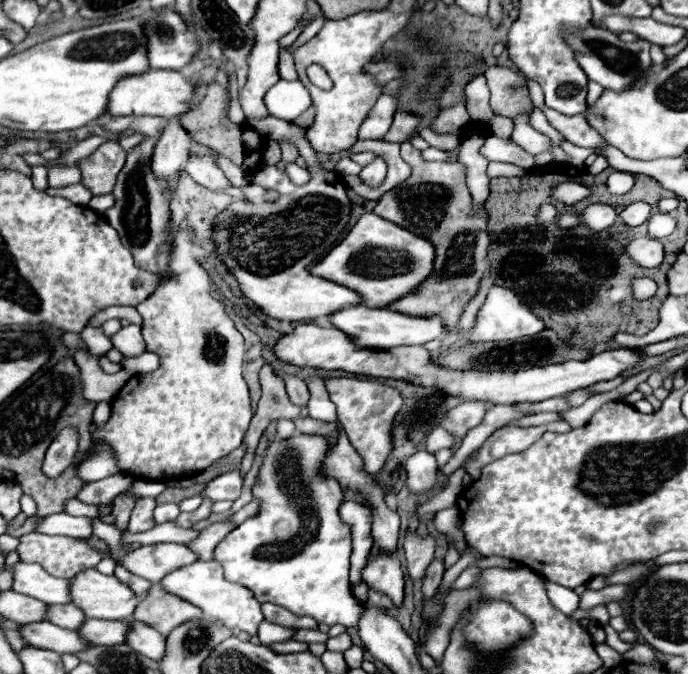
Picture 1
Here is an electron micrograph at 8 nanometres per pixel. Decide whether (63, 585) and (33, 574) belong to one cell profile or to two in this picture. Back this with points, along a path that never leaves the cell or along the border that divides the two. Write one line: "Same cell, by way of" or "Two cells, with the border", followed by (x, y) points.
Same cell, by way of (45, 585)

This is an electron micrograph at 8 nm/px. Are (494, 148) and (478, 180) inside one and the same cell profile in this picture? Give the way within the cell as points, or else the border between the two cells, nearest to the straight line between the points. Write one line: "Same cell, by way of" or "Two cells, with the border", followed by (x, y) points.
Two cells, with the border (486, 133), (486, 140), (484, 141), (482, 147), (480, 147), (479, 152), (489, 162)

